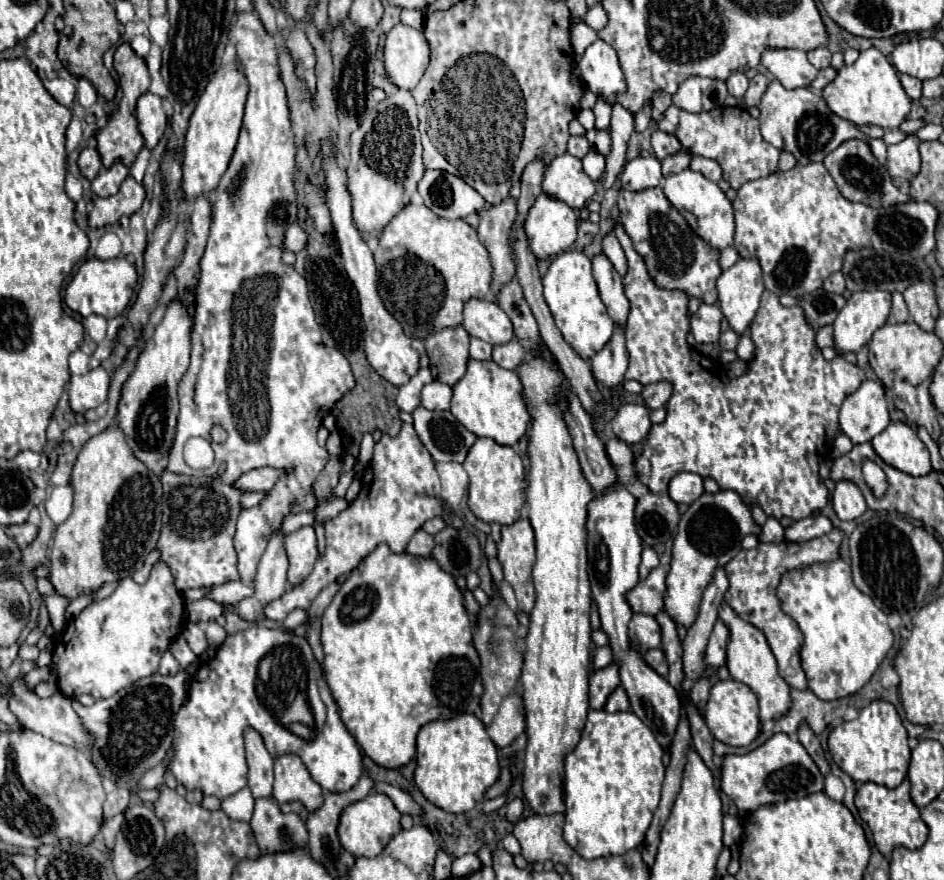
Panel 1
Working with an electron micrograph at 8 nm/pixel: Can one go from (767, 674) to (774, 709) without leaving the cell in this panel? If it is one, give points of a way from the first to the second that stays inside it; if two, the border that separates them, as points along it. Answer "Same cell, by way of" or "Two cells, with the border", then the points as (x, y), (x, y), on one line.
Same cell, by way of (767, 686)

